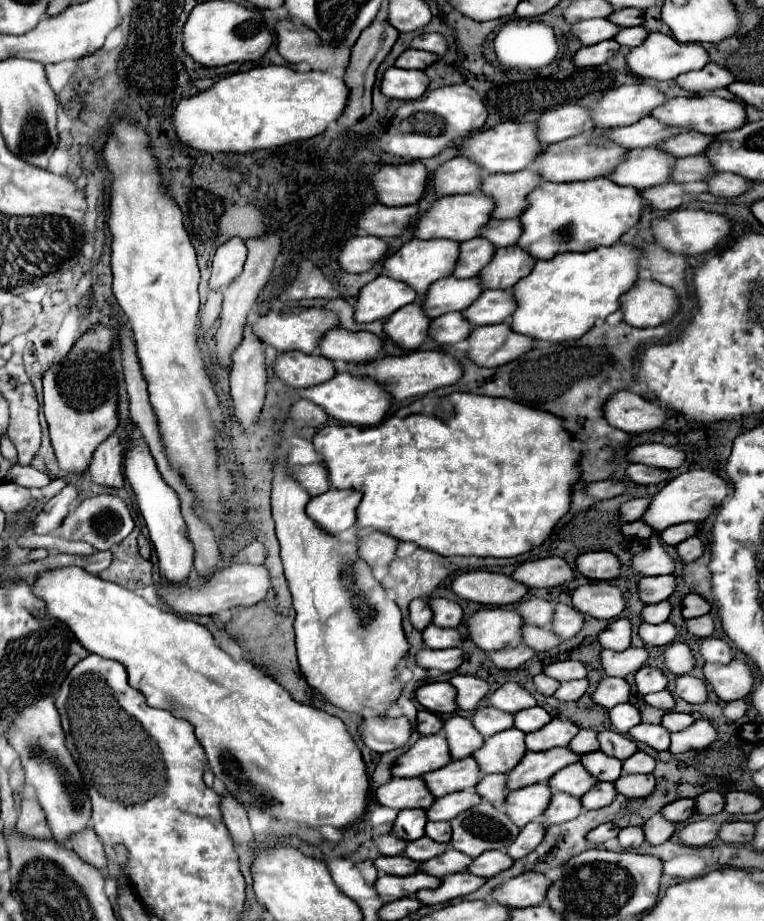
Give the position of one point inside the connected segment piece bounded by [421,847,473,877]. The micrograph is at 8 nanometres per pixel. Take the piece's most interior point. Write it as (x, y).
(452, 861)

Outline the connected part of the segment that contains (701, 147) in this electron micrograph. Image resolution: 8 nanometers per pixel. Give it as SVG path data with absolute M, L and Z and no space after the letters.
M685 131L677 137L671 137L663 141L659 147L673 157L689 157L689 155L701 155L709 149L709 145L715 141L715 137L707 137L697 131Z

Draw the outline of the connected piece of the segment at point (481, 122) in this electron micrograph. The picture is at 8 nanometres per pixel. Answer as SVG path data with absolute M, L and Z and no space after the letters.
M467 83L439 87L427 93L421 99L407 101L395 113L391 127L387 133L381 135L379 147L385 153L407 157L407 159L429 159L439 155L443 149L451 147L453 143L465 141L471 133L477 133L487 123L487 107L483 105L479 93L469 87Z

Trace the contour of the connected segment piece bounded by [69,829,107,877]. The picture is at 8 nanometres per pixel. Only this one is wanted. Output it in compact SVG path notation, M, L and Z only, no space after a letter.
M85 829L77 835L71 837L71 845L69 845L85 863L93 865L95 869L99 869L105 877L107 877L107 853L99 841L99 837L95 835L93 829Z

